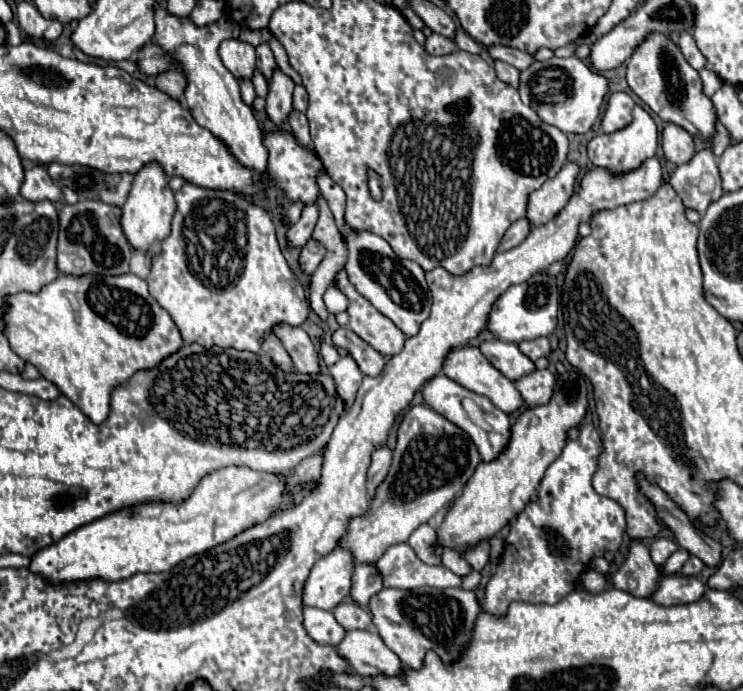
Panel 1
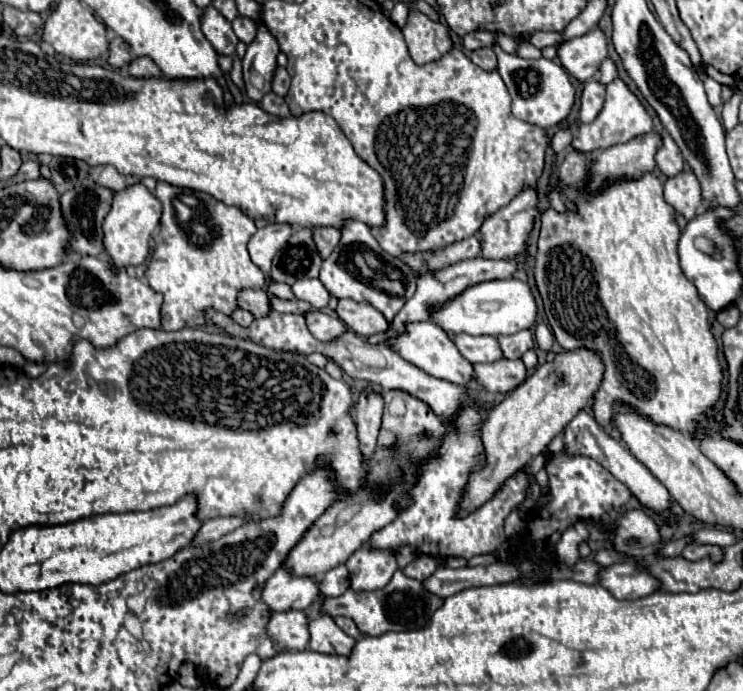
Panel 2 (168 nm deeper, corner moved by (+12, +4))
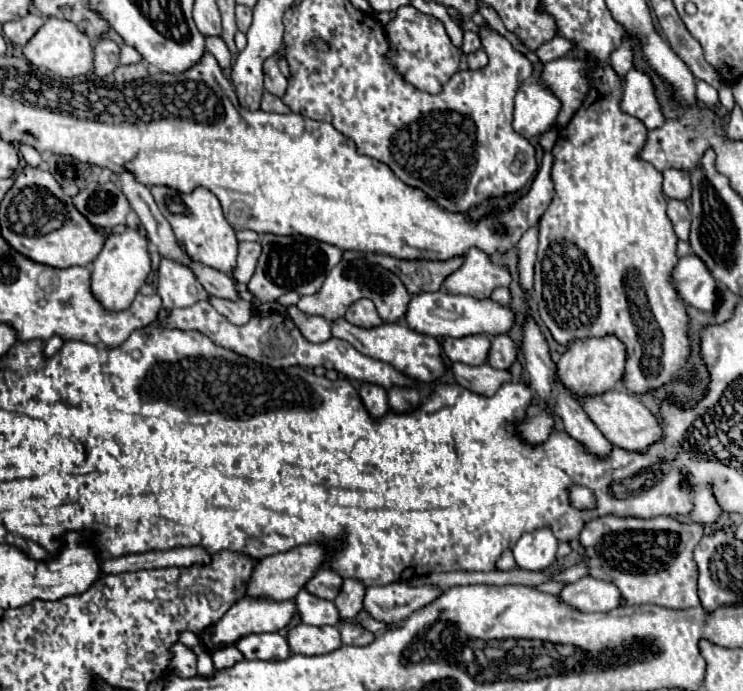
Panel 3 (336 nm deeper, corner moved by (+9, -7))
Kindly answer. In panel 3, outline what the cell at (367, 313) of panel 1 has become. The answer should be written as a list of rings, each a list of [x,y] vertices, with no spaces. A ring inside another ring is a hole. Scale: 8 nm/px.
[[[359,300],[355,302],[347,314],[345,314],[345,320],[359,326],[359,328],[377,328],[383,324],[383,320],[379,318],[375,306],[371,300]]]

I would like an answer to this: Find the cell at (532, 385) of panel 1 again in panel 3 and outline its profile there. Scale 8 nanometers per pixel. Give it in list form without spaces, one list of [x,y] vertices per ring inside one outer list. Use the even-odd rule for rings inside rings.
[[[453,364],[453,374],[463,388],[487,398],[493,396],[501,388],[501,384],[513,380],[513,374],[509,370],[497,370],[491,368],[489,364],[483,366]]]

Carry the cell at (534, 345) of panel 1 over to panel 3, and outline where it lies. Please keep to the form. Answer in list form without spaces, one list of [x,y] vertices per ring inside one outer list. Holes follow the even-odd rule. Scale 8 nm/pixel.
[[[507,334],[493,338],[491,350],[489,350],[489,364],[493,368],[509,370],[513,366],[513,362],[517,360],[517,356],[519,356],[519,350],[517,350],[515,342]]]

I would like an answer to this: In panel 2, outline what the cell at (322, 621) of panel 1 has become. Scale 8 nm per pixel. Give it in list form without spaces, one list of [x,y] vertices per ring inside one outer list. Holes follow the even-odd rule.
[[[286,611],[272,615],[266,625],[266,633],[268,637],[272,637],[276,649],[280,651],[308,649],[308,619],[302,611]]]

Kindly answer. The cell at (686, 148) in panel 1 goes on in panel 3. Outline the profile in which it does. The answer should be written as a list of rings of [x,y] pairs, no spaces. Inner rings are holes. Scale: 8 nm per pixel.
[[[667,168],[663,170],[663,192],[667,198],[687,200],[691,196],[691,182],[687,170]]]

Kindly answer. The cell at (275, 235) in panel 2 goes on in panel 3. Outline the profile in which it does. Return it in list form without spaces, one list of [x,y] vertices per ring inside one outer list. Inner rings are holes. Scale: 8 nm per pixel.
[[[241,242],[239,244],[239,268],[235,268],[233,276],[237,282],[249,282],[257,270],[257,262],[261,256],[259,242]]]

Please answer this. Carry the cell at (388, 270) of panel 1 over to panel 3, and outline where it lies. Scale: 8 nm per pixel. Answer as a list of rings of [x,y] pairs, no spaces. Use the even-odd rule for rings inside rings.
[[[361,256],[361,258],[355,258],[355,260],[341,260],[327,274],[327,278],[325,278],[325,282],[323,282],[323,286],[321,286],[321,290],[317,294],[301,298],[299,308],[305,314],[321,316],[321,318],[333,322],[333,320],[343,318],[345,312],[347,312],[347,308],[351,304],[355,304],[357,300],[361,300],[361,298],[369,298],[375,304],[381,320],[391,324],[391,322],[397,322],[397,320],[405,318],[411,294],[405,288],[405,284],[401,282],[401,278],[397,278],[393,272],[389,272],[383,266],[379,266],[377,262],[371,262],[365,256]]]

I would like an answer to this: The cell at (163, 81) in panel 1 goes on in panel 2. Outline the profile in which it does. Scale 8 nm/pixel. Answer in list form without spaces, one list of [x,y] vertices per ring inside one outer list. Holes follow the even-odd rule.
[[[136,57],[134,61],[128,63],[128,73],[132,77],[160,77],[158,65],[150,57]]]

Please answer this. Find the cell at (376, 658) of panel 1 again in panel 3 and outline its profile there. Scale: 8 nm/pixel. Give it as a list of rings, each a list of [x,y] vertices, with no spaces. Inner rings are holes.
[[[299,624],[289,630],[287,640],[291,640],[291,650],[305,656],[321,656],[337,650],[341,646],[339,628],[335,626],[307,626]]]

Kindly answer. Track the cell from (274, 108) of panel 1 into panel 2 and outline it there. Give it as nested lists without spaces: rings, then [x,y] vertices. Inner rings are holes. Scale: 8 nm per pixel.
[[[258,23],[256,37],[248,45],[246,55],[242,59],[244,87],[248,87],[246,95],[256,103],[272,89],[272,75],[276,69],[278,51],[280,49],[276,37],[264,23]]]

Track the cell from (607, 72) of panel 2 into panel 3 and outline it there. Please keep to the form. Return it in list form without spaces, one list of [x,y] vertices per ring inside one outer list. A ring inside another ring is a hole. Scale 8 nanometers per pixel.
[[[625,36],[621,48],[617,48],[609,56],[609,66],[617,72],[619,78],[623,78],[631,70],[631,66],[633,66],[633,62],[631,62],[633,60],[633,50],[631,48],[633,48],[633,40],[629,36]]]

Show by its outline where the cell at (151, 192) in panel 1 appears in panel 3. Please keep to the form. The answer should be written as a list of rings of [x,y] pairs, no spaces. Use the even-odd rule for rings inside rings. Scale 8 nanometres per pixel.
[[[127,226],[121,232],[113,232],[107,236],[99,256],[93,260],[93,274],[91,274],[91,290],[95,298],[107,308],[107,310],[125,310],[131,306],[135,294],[139,292],[141,284],[147,280],[151,272],[151,260],[147,250],[147,238],[141,234],[139,228]]]

